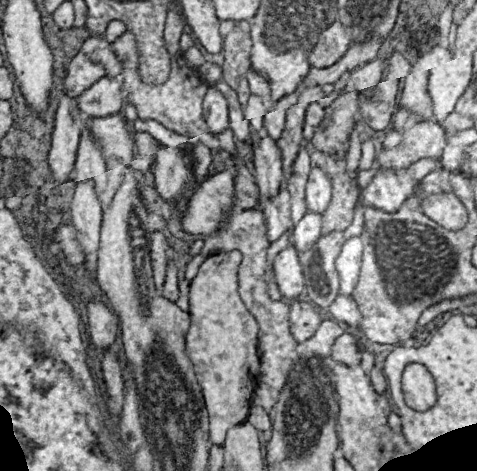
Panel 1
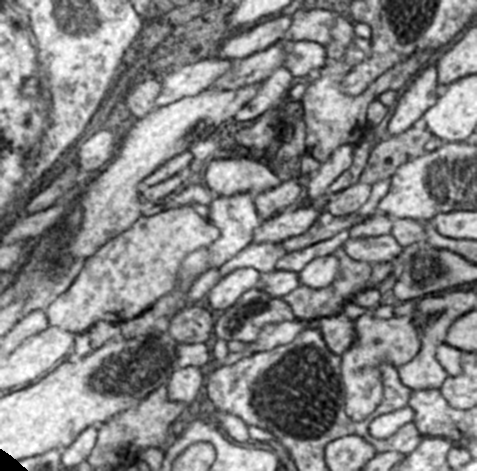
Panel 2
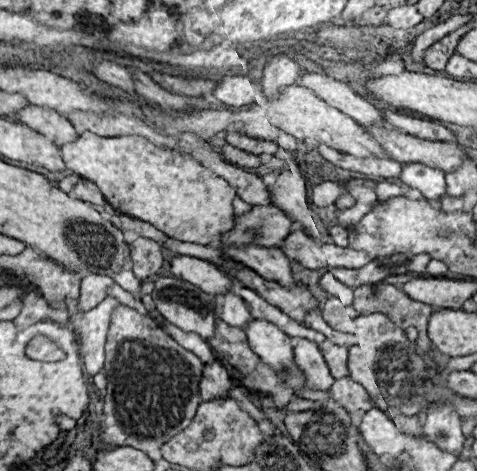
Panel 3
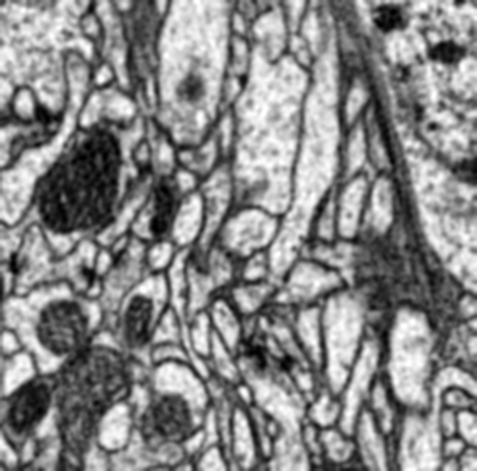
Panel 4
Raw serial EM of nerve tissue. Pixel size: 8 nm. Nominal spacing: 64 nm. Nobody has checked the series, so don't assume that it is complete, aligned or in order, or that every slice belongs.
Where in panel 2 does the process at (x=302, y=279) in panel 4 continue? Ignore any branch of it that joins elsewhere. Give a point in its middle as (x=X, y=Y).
(x=226, y=177)

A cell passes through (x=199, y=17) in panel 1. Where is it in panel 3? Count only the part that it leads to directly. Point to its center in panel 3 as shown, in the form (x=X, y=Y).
(x=444, y=294)

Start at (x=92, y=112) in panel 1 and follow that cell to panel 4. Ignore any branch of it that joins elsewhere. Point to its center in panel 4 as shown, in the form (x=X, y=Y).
(x=323, y=414)

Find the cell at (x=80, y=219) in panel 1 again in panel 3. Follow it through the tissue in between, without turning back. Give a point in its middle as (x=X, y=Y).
(x=342, y=96)

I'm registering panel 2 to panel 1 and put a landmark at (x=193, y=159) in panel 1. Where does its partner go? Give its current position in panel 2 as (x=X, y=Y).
(x=273, y=150)

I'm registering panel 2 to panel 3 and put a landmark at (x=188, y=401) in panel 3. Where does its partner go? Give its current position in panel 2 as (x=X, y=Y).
(x=329, y=368)

